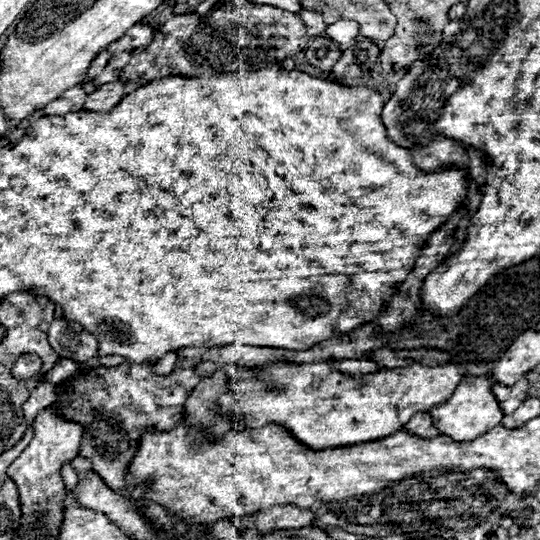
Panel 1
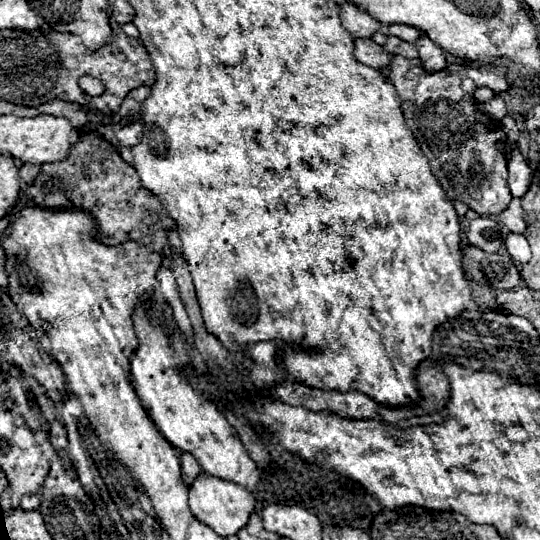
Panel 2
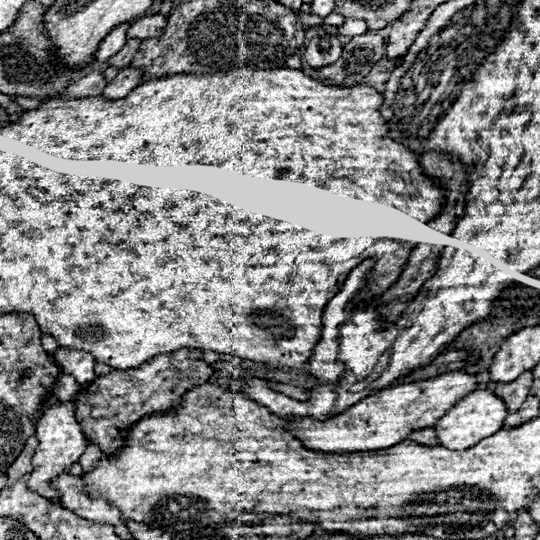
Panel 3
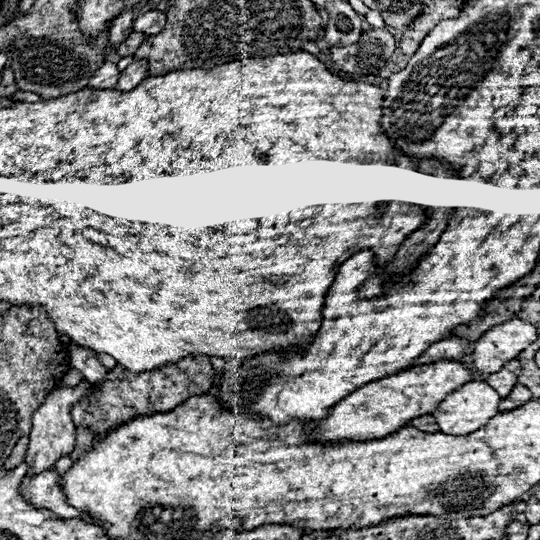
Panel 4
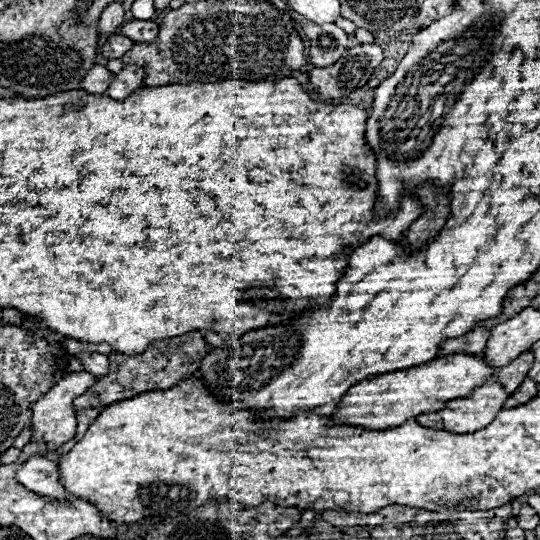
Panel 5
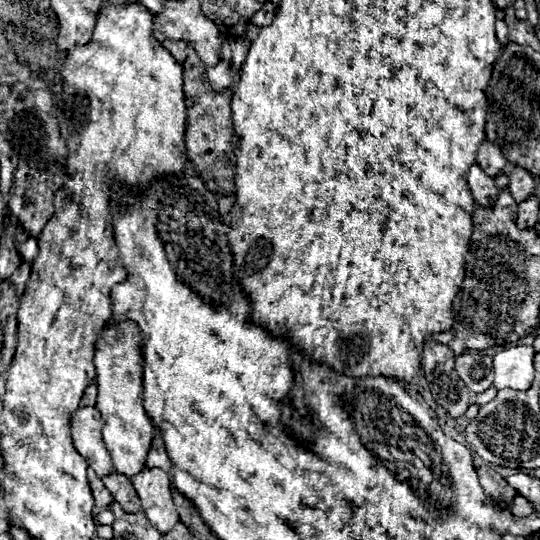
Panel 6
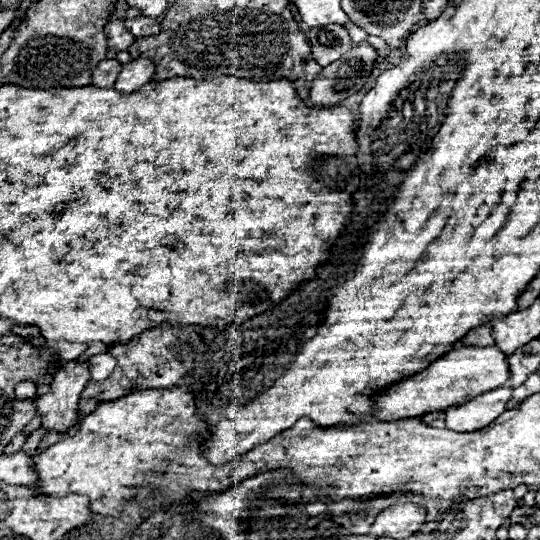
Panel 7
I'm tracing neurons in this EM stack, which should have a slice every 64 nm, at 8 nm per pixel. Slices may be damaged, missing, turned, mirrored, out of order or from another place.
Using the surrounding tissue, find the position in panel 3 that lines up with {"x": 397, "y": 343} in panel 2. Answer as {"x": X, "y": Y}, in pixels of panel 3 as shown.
{"x": 394, "y": 168}

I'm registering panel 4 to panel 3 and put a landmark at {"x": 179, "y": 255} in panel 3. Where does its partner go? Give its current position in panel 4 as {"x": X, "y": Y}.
{"x": 183, "y": 269}

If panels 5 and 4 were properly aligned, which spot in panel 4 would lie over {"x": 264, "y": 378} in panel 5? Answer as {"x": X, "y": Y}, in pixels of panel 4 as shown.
{"x": 262, "y": 396}

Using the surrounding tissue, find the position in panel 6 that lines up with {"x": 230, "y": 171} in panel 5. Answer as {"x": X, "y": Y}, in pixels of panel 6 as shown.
{"x": 381, "y": 252}

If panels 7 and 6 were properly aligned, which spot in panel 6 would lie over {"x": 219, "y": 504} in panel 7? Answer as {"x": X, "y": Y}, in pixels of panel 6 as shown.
{"x": 60, "y": 163}

